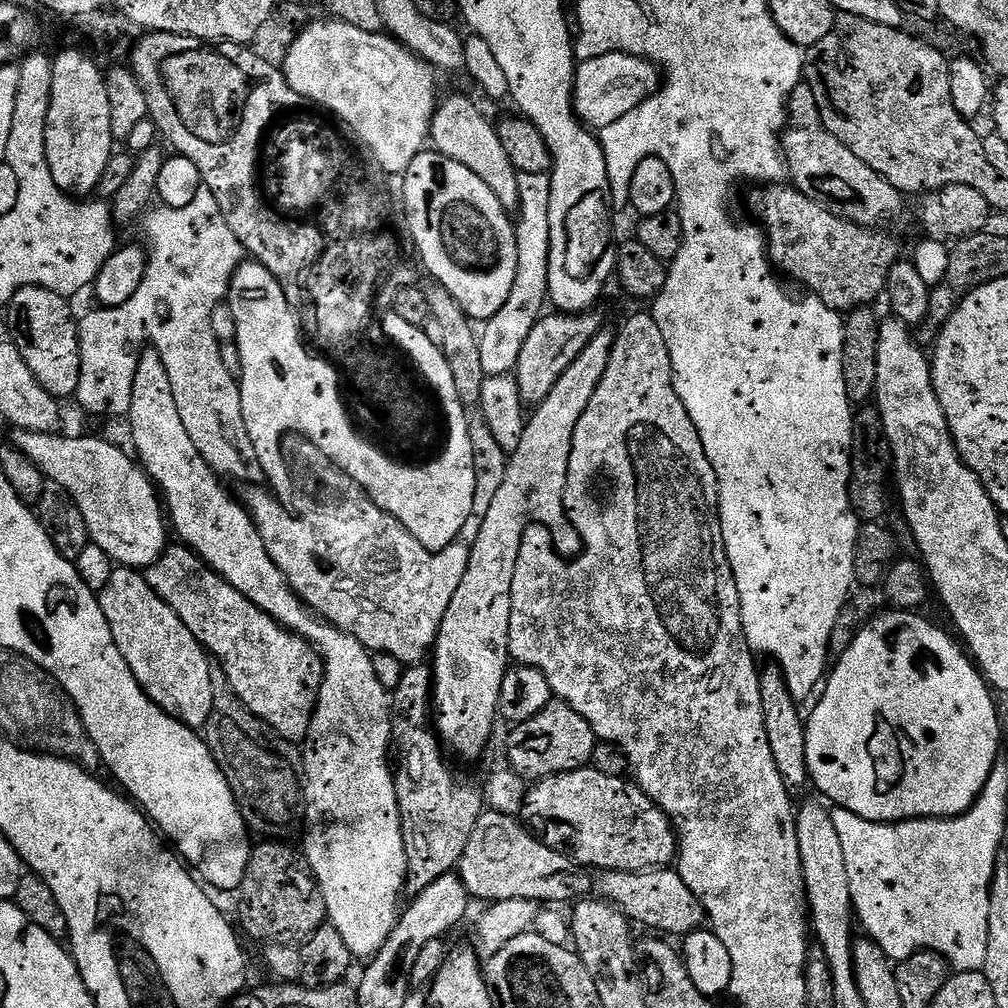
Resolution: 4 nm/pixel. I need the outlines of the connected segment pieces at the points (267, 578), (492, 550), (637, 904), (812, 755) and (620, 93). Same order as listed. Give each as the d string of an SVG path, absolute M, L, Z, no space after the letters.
M144 350L140 353L126 423L132 427L132 444L136 447L135 459L148 473L148 479L156 485L162 497L171 531L175 535L177 532L187 547L208 567L213 568L225 582L234 586L234 590L254 602L254 606L270 614L289 632L310 641L324 660L324 681L320 687L320 697L316 710L312 713L308 738L302 745L302 791L306 801L306 824L308 820L302 852L306 857L307 867L316 878L316 886L324 899L324 911L330 924L342 936L353 957L371 958L394 930L402 911L400 891L405 891L408 874L396 781L393 769L388 769L387 760L388 748L390 752L390 745L393 743L389 689L384 688L382 682L378 682L368 649L357 642L349 632L329 624L327 620L321 620L288 585L282 570L274 566L264 545L265 537L252 521L251 511L247 507L243 508L238 501L232 500L231 494L224 489L225 481L215 468L209 466L206 458L202 458L198 446L194 446L194 438L186 434L186 425L182 423L182 414L178 414L178 402L174 398L174 386L170 386L170 374L166 374L166 366L155 350Z
M608 326L601 327L600 332L594 334L590 346L586 346L586 350L582 350L582 354L578 354L578 358L574 358L574 362L564 371L562 378L554 382L554 390L550 390L543 402L531 409L532 414L530 412L527 417L518 450L507 457L502 486L483 519L477 540L470 546L468 569L466 574L462 574L462 583L458 590L454 590L454 598L450 598L450 606L442 618L442 626L436 635L434 651L430 656L434 727L441 745L449 753L457 752L464 758L476 761L481 759L492 722L498 715L498 694L502 694L502 678L506 678L510 667L510 590L514 586L514 566L518 566L518 550L522 550L524 532L532 524L553 526L552 524L565 523L564 495L566 474L570 470L572 435L578 426L578 418L582 418L590 398L594 398L598 382L606 374L615 341L616 332L608 329Z
M654 867L642 872L601 871L598 877L599 895L608 903L616 905L633 925L653 928L656 931L653 933L663 934L668 938L683 938L705 923L704 907L684 885L679 871L671 867Z
M888 610L885 616L876 616L869 624L867 621L857 631L850 650L846 650L846 654L842 654L835 661L836 669L834 664L819 693L820 701L817 702L812 717L809 715L806 720L806 762L811 783L814 786L816 783L817 790L822 795L829 796L835 807L845 808L864 820L873 820L879 824L960 816L980 797L980 792L990 778L992 767L1001 755L1000 716L996 713L995 702L992 701L993 689L984 679L971 655L958 643L957 637L951 631L943 632L938 625L931 624L926 617L920 615L924 614L917 614L912 610Z
M603 52L601 56L590 56L579 61L576 78L572 89L572 106L581 124L592 130L599 130L618 122L618 118L626 118L630 110L653 96L662 83L662 73L651 60L643 56L631 56L625 52Z

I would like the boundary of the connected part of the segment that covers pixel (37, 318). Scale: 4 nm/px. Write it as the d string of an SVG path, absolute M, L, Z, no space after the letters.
M32 284L29 288L18 290L18 294L14 294L14 298L6 306L6 323L18 346L18 354L22 354L26 366L30 366L30 374L34 374L36 381L57 398L75 397L80 377L80 326L75 319L72 321L72 308L68 304L71 303L54 290L46 290Z

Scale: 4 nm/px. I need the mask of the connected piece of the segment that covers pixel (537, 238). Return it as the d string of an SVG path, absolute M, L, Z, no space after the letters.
M519 172L518 176L518 196L519 196L519 210L518 215L520 215L520 220L518 216L518 221L515 223L516 225L516 244L518 246L518 252L519 252L519 260L518 260L518 270L516 271L516 277L514 278L514 286L510 290L510 298L506 298L506 306L502 306L502 310L498 310L498 314L494 314L489 320L486 321L486 323L483 325L482 331L479 333L478 339L480 341L480 354L482 356L482 370L484 371L485 377L487 376L505 376L508 373L511 373L513 369L516 367L516 363L518 362L518 358L520 353L522 353L522 346L523 343L526 342L526 338L530 335L530 330L534 330L534 326L538 321L540 321L542 313L545 311L546 308L546 301L548 300L548 272L549 272L549 248L550 248L550 226L549 226L549 210L550 210L550 182L551 182L551 175L549 173L542 173L542 174L526 174L525 172Z

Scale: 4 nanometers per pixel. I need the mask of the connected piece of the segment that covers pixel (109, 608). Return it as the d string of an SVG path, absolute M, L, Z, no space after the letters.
M113 567L110 582L98 594L102 614L110 622L110 634L126 658L126 666L138 678L138 686L161 708L188 728L203 729L214 706L214 686L210 686L210 657L186 630L182 618L158 598L147 579L135 568Z

